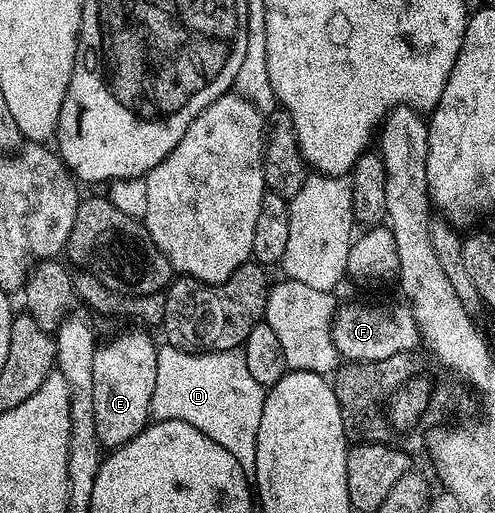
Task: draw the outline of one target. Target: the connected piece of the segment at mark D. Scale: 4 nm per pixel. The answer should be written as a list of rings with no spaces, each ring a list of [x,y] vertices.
[[[161,346],[157,353],[157,381],[150,398],[151,418],[156,421],[186,421],[194,425],[198,433],[210,437],[222,449],[226,449],[238,461],[240,474],[252,477],[255,473],[255,443],[258,441],[259,422],[262,420],[266,388],[254,381],[250,369],[246,369],[243,350],[189,351],[183,347]]]

